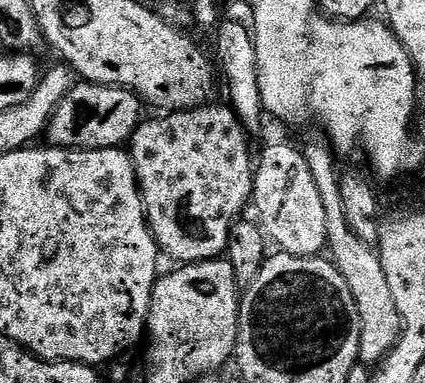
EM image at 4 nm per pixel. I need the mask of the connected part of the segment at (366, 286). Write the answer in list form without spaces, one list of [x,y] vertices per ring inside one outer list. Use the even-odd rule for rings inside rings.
[[[349,228],[333,231],[328,250],[334,265],[338,267],[344,280],[348,280],[348,288],[352,288],[352,296],[358,305],[362,321],[361,361],[366,364],[381,363],[399,345],[404,334],[404,323],[392,296],[392,288],[388,286],[388,276],[382,267],[379,251]]]

